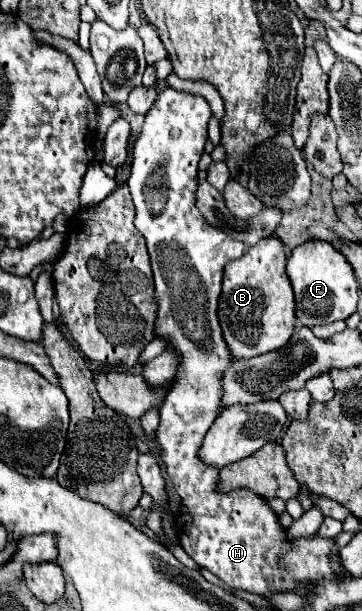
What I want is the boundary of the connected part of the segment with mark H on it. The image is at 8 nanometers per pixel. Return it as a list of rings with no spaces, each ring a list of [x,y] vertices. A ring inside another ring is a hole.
[[[166,87],[150,111],[146,113],[144,127],[134,141],[132,149],[132,171],[128,177],[128,189],[136,205],[136,229],[146,237],[148,253],[152,259],[154,283],[156,283],[156,299],[158,299],[158,319],[156,319],[156,335],[164,335],[170,341],[170,347],[182,353],[182,361],[178,373],[172,381],[172,387],[160,409],[160,427],[158,427],[158,443],[162,447],[160,459],[166,465],[166,473],[174,483],[174,489],[182,497],[182,513],[178,515],[180,529],[180,545],[184,551],[204,569],[222,579],[230,589],[244,589],[256,595],[270,595],[280,591],[294,591],[298,583],[308,583],[318,577],[334,579],[330,569],[330,549],[334,545],[332,539],[320,539],[318,535],[300,541],[286,541],[286,533],[278,523],[276,513],[266,505],[266,501],[252,491],[238,489],[230,493],[218,493],[218,473],[220,469],[204,465],[198,459],[198,449],[208,427],[214,423],[220,397],[222,397],[222,371],[232,361],[232,355],[222,339],[220,323],[216,317],[218,297],[222,291],[222,275],[224,265],[244,255],[244,245],[230,239],[224,231],[210,227],[202,213],[196,209],[196,189],[198,189],[198,161],[204,153],[204,143],[208,141],[208,119],[212,117],[210,105],[204,97],[178,91],[174,87]]]

